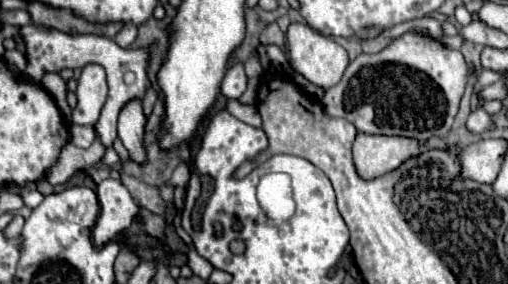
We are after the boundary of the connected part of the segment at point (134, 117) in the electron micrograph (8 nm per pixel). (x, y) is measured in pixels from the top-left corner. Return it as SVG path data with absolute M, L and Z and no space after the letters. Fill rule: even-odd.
M131 99L125 103L125 107L119 113L119 139L127 147L133 161L143 163L145 161L145 149L143 149L143 127L145 127L145 113L139 99Z

